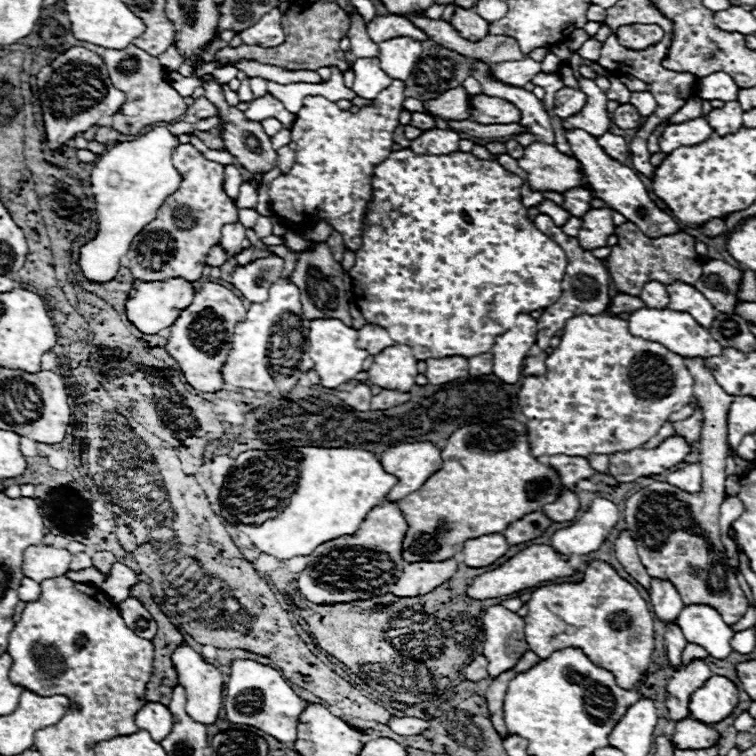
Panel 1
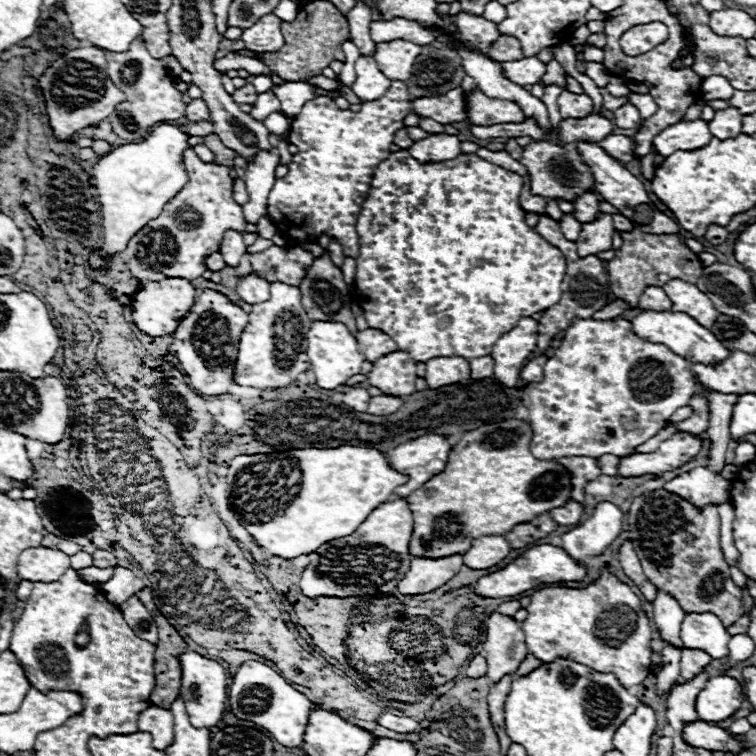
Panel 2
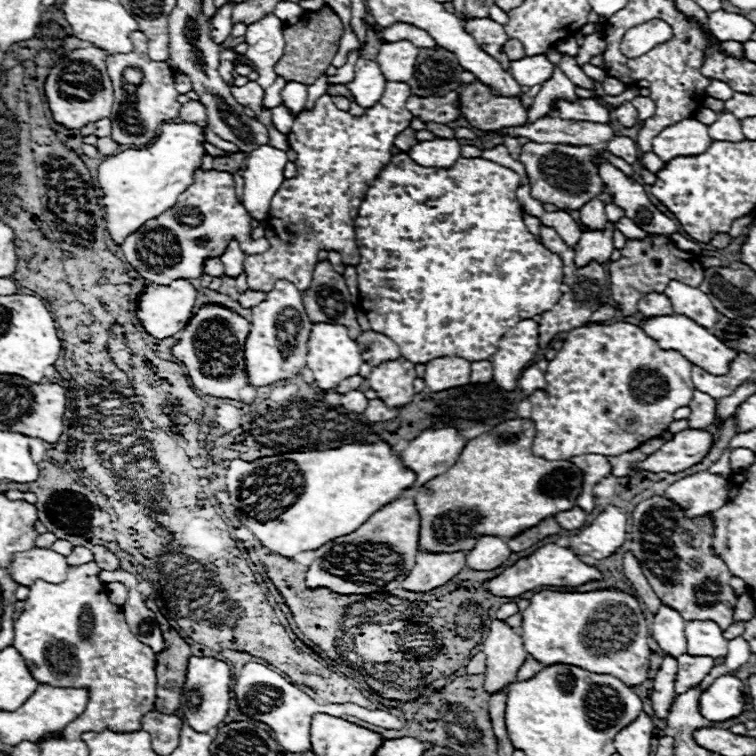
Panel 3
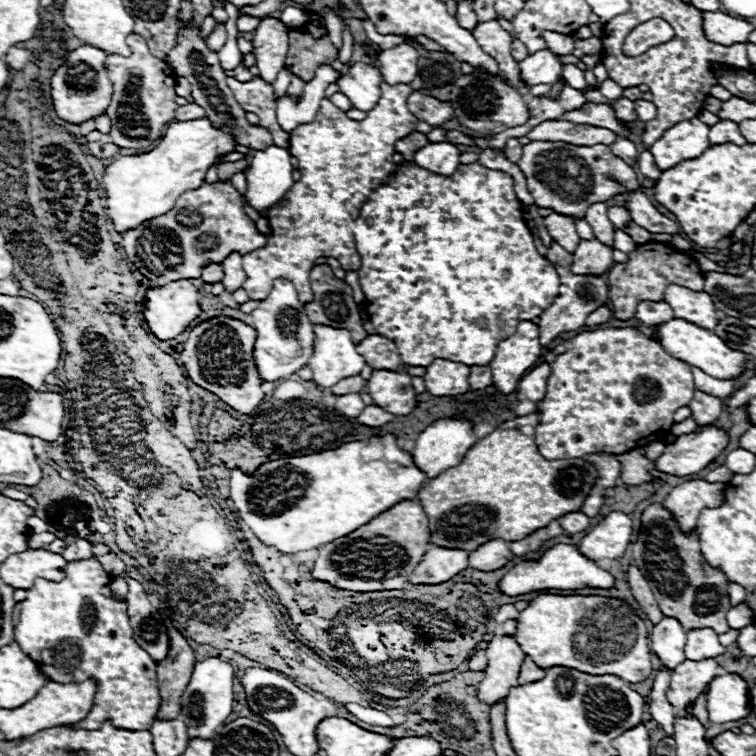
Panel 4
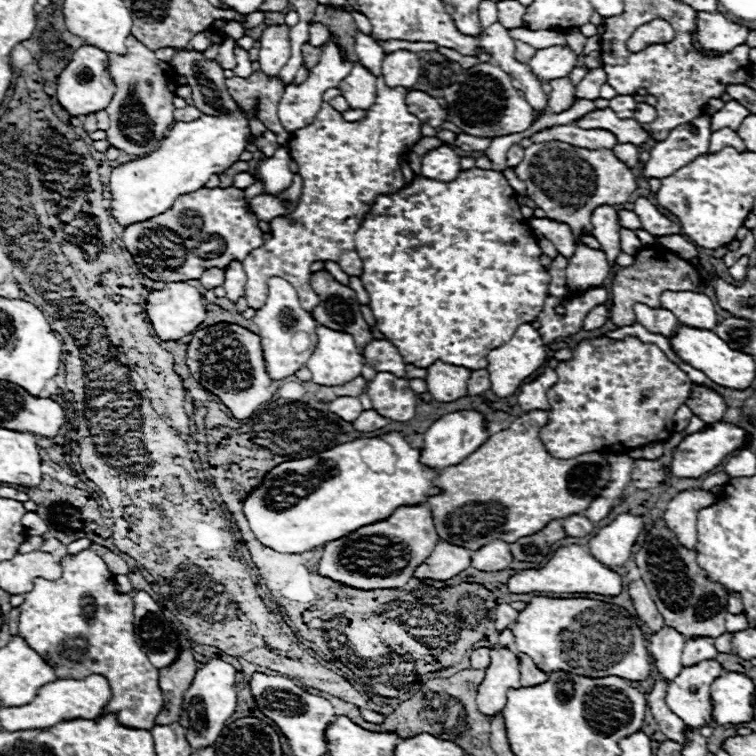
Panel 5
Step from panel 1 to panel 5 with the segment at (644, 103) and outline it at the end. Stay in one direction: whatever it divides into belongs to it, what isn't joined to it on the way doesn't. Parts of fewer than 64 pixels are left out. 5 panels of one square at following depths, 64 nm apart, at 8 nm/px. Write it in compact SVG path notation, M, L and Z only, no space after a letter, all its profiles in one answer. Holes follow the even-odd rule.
M640 102L640 108L636 108L636 116L634 116L634 120L640 122L640 124L648 124L648 122L652 122L654 118L656 118L656 108L650 106L650 104Z

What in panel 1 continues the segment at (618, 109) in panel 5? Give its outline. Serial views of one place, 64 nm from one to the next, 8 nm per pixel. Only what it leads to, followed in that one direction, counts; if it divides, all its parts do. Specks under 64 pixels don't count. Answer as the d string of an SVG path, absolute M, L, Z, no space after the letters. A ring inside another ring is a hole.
M620 104L614 110L614 124L622 130L630 130L630 128L640 128L644 122L644 118L638 114L638 110L632 104Z

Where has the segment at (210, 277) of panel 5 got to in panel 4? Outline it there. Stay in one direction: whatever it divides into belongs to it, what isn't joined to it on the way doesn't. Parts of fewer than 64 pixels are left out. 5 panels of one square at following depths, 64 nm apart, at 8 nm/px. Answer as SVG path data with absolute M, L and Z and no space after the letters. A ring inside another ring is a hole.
M208 264L202 270L202 280L204 282L222 282L224 272L222 272L222 264Z

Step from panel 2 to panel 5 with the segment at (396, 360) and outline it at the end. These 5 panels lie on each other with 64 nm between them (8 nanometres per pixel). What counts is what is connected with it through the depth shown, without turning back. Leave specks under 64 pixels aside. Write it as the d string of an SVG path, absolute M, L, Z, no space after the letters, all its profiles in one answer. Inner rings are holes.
M378 372L368 382L366 394L372 400L372 408L390 420L406 422L416 414L416 394L406 378L398 378L390 372Z

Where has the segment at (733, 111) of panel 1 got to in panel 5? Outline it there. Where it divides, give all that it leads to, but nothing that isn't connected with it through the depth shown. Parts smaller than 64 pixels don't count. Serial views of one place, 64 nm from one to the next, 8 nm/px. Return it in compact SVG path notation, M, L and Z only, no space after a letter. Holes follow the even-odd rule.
M720 128L716 132L712 132L710 136L710 152L718 152L724 146L734 146L738 152L744 152L744 140L740 140L738 132L732 128Z

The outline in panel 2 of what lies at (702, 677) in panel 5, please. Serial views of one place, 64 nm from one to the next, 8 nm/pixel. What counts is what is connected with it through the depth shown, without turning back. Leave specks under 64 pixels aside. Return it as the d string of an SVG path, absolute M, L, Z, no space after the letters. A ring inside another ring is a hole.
M684 650L682 652L682 660L680 660L680 676L684 680L694 678L698 672L702 672L702 668L706 668L710 664L710 656L706 652L700 650Z

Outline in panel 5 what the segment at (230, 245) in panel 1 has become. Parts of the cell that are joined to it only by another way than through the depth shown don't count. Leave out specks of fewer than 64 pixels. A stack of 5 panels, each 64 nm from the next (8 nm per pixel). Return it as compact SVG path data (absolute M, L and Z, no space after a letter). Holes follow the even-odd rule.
M232 260L232 264L228 264L226 268L226 280L222 284L226 290L226 296L232 302L236 302L244 294L244 284L246 284L246 274L242 270L242 262Z

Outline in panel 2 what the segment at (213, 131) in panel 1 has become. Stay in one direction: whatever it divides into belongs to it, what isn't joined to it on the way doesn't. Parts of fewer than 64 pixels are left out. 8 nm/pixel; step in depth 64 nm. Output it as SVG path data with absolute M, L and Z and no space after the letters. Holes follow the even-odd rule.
M208 134L208 136L202 136L202 140L204 140L204 144L216 154L216 158L232 158L232 156L236 156L232 150L228 150L222 142L220 142L220 138L216 138L214 134Z

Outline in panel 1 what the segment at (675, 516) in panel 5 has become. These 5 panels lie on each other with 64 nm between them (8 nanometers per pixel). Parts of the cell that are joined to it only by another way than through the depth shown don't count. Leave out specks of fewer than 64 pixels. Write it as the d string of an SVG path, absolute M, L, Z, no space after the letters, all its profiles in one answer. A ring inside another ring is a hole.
M688 464L686 468L678 468L666 476L668 484L688 492L700 492L700 480L702 480L702 472L698 464Z

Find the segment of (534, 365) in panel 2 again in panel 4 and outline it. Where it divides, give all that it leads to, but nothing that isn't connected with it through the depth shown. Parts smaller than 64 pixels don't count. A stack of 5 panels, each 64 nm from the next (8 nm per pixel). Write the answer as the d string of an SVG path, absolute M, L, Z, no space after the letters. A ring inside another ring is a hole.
M542 362L540 366L532 368L532 372L528 372L528 376L524 376L524 380L520 380L518 384L518 400L530 400L530 402L542 400L548 376L550 376L548 362Z

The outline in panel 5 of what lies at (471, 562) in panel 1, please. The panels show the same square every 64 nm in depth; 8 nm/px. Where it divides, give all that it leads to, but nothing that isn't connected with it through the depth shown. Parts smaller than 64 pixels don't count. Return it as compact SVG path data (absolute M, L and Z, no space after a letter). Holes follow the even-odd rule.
M494 540L492 544L486 544L484 548L478 548L472 552L472 566L482 572L496 572L510 566L514 556L510 554L510 548L504 540Z

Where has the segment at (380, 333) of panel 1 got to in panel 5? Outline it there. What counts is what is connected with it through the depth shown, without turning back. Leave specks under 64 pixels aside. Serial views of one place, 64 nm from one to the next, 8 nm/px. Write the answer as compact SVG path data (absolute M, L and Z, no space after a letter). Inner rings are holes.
M372 340L362 348L364 362L376 372L392 372L396 376L406 374L406 364L398 352L398 348L388 340Z

